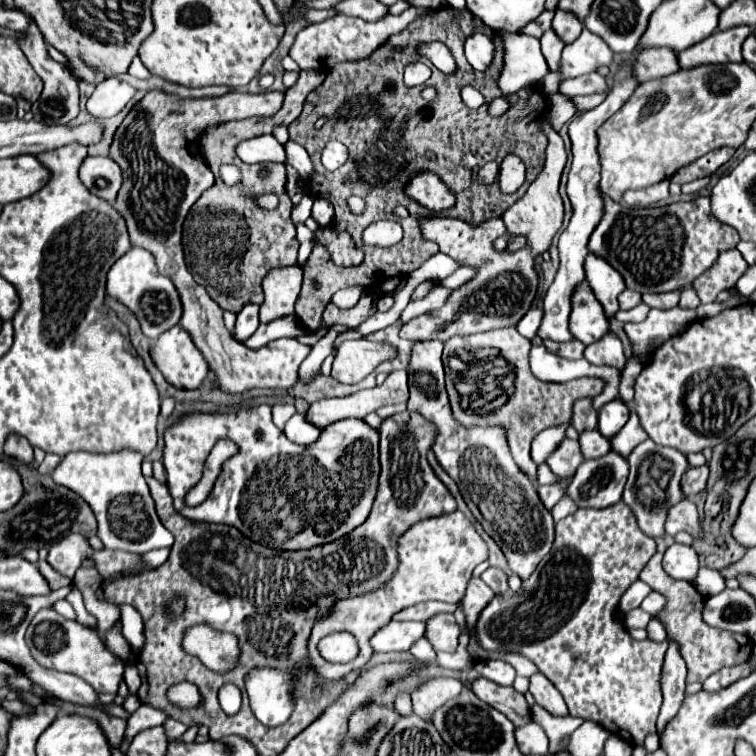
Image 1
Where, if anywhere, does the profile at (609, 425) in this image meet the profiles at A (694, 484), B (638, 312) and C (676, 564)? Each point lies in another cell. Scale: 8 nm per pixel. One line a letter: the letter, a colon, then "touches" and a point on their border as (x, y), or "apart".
A: apart
B: apart
C: apart

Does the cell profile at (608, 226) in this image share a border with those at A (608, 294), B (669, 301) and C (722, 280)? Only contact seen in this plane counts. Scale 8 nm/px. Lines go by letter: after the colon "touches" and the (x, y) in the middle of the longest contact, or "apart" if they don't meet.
A: touches (611, 266)
B: touches (662, 292)
C: touches (712, 264)

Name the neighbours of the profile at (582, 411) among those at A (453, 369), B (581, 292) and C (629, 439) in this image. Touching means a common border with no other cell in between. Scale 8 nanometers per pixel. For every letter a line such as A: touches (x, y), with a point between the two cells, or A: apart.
A: touches (574, 404)
B: apart
C: apart

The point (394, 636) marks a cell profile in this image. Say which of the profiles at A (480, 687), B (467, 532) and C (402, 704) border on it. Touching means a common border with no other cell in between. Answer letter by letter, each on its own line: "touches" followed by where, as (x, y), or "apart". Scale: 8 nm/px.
A: apart
B: touches (376, 633)
C: apart

